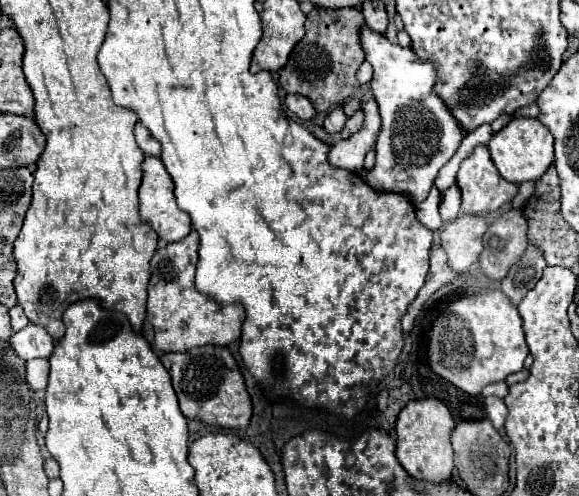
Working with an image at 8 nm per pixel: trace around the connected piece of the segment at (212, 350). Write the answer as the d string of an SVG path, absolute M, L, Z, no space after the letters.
M206 345L182 353L164 353L160 361L172 377L172 387L178 395L184 417L224 429L248 427L252 417L252 403L240 373L240 365L228 347Z

